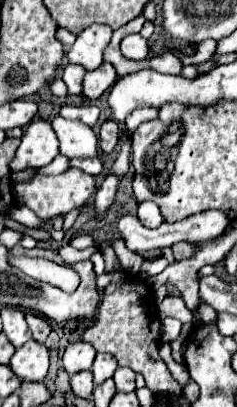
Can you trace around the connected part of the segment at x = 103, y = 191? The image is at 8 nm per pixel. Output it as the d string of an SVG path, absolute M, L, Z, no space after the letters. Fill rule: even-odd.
M106 175L104 181L100 183L100 189L98 189L96 197L94 197L94 207L96 207L98 217L104 217L108 207L114 203L114 197L116 197L120 181L122 181L120 175Z

